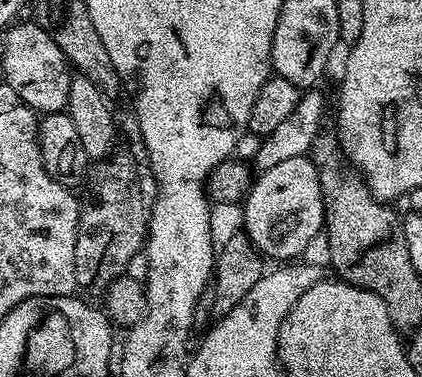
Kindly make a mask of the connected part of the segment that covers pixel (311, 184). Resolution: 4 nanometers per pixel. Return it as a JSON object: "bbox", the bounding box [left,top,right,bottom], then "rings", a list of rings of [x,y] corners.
{"bbox":[244,156,326,263],"rings":[[[309,156],[288,159],[285,163],[276,163],[276,167],[261,170],[244,198],[245,205],[246,226],[244,226],[244,232],[246,236],[250,238],[250,242],[263,258],[275,257],[275,262],[278,263],[290,263],[301,258],[303,256],[301,253],[313,243],[314,236],[317,233],[319,236],[324,229],[326,205],[322,202],[322,184],[318,169]]]}

